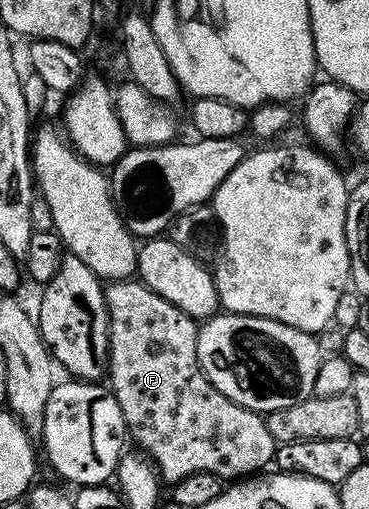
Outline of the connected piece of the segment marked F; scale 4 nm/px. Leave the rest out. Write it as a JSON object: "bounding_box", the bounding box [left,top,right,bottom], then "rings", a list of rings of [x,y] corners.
{"bounding_box":[104,277,276,485],"rings":[[[134,277],[107,282],[104,290],[106,292],[106,308],[110,310],[108,387],[113,391],[116,400],[120,403],[120,409],[123,410],[127,432],[132,436],[133,441],[135,439],[143,448],[138,447],[156,464],[159,476],[170,485],[180,482],[184,477],[192,477],[192,473],[212,473],[213,475],[219,475],[224,481],[238,481],[243,477],[253,476],[255,473],[269,468],[266,466],[269,463],[271,466],[272,460],[275,458],[276,442],[272,433],[269,432],[265,418],[259,412],[224,397],[224,393],[220,393],[220,389],[216,389],[216,385],[212,385],[212,381],[208,381],[206,375],[199,374],[200,368],[198,354],[196,353],[199,324],[196,320],[188,313],[176,309],[176,305],[172,305],[172,301],[164,301],[164,297],[160,297],[160,293],[152,293],[152,289],[148,289],[148,285],[144,285]]]}

